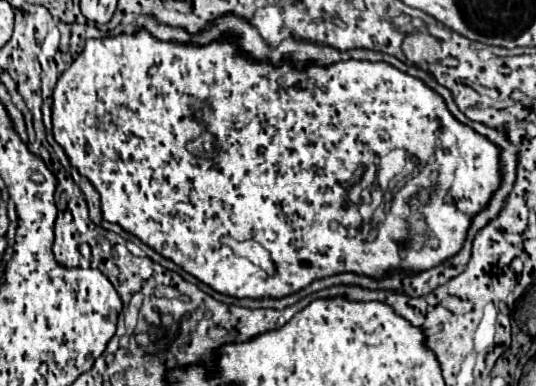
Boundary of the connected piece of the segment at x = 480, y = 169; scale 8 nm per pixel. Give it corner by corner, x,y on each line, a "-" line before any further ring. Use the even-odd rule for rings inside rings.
140,30
138,34
134,34
134,36
130,36
130,34
120,34
120,36
114,36
114,38
100,38
100,40
86,40
86,46
84,46
84,50
82,50
82,54
72,62
72,66
58,78
58,84
56,84
56,88
54,88
54,102
52,102
52,132
54,132
54,140
64,148
64,152
66,152
66,156
68,156
68,160
70,160
70,164
82,174
82,176
86,176
92,184
94,184
94,188
98,190
98,194
100,194
100,202
102,202
102,216
104,216
104,220
108,220
108,222
116,222
116,224
120,224
126,232
132,232
134,236
138,236
144,244
148,244
150,248
154,248
156,252
160,252
164,258
170,258
174,264
178,264
182,270
186,270
188,274
192,274
192,276
196,276
200,282
204,282
204,284
208,284
210,288
214,288
216,292
220,292
220,294
228,294
228,296
234,296
234,298
282,298
282,296
288,296
288,294
292,294
292,292
298,292
298,290
302,290
302,288
306,288
312,280
318,280
318,278
326,278
326,276
332,276
332,274
336,274
336,272
358,272
358,274
368,274
368,276
374,276
374,278
380,278
388,268
408,268
408,270
428,270
428,268
432,268
432,266
438,266
440,262
444,262
446,258
450,258
450,256
454,256
460,248
462,248
462,242
464,242
464,238
466,238
466,230
468,230
468,226
470,226
470,220
472,220
472,216
476,214
476,212
480,212
484,206
486,206
486,202
488,202
488,198
492,196
492,192
496,190
496,186
500,184
500,164
498,164
498,148
492,144
492,142
488,142
486,138
482,138
482,136
478,136
474,130
470,130
468,126
464,126
464,124
460,124
458,120
454,120
452,118
452,114
448,112
448,108
446,108
446,104
444,104
444,100
434,92
434,90
430,90
428,86
424,86
418,78
414,78
414,76
408,76
408,74
404,74
404,72
400,72
400,70
396,70
396,68
392,68
390,64
386,64
386,62
376,62
376,64
370,64
370,62
356,62
356,60
348,60
348,62
338,62
338,64
332,64
332,66
328,66
328,68
318,68
318,66
312,66
312,68
308,68
308,70
302,70
302,72
298,72
298,70
294,70
294,68
290,68
290,64
282,64
280,68
274,68
274,66
270,66
268,62
250,62
246,56
240,56
238,52
236,52
236,42
234,40
222,40
222,42
212,42
212,44
208,44
208,46
200,46
200,48
194,48
194,46
184,46
184,44
172,44
172,42
160,42
160,40
156,40
156,38
152,38
148,32
144,32
144,30
-
186,142
192,142
192,152
188,152
186,150
-
396,148
404,148
406,152
408,152
408,158
412,158
412,156
420,156
420,154
430,154
428,158
422,158
420,160
420,164
424,166
424,169
421,169
417,174
420,174
422,170
428,170
428,180
430,180
431,170
426,168
432,168
434,172
438,172
438,178
436,178
436,190
434,190
434,184
430,184
430,194
428,194
428,200
424,200
424,202
420,202
420,206
418,206
418,212
420,212
420,218
422,218
422,222
426,224
426,232
432,232
434,236
436,236
436,240
438,240
438,246
436,248
432,248
432,246
408,246
407,240
409,238
409,229
406,225
406,230
408,230
408,236
406,236
406,240
402,240
402,244
400,244
400,240
394,240
392,238
392,234
390,234
390,228
392,228
392,224
388,224
388,211
384,214
383,218
381,219
381,226
372,226
372,224
362,224
362,216
358,214
358,204
354,204
352,200
348,200
348,196
346,196
346,190
354,184
354,182
358,182
360,178
362,178
362,172
364,172
364,168
368,166
368,164
376,164
378,162
378,156
384,156
384,154
388,154
390,150
396,150
-
222,236
232,236
232,238
236,238
236,240
240,240
240,242
244,242
244,240
254,240
254,242
260,242
268,252
270,252
270,258
272,258
272,262
274,262
274,266
276,266
276,278
272,278
272,276
264,276
264,270
262,268
258,268
258,266
254,266
250,260
244,260
244,258
240,258
240,256
236,256
228,246
222,246
222,242
220,242
220,238

